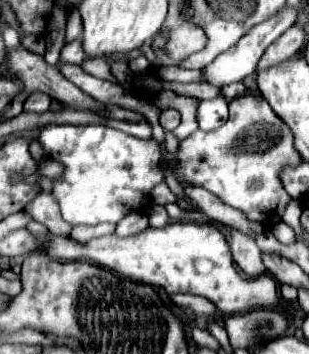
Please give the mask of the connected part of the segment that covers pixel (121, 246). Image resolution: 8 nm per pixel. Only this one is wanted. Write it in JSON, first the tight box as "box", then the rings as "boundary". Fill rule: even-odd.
{"box":[49,221,279,313],"boundary":[[[179,221],[179,223],[171,223],[163,229],[147,227],[139,235],[131,235],[125,239],[121,239],[117,235],[99,237],[99,239],[89,241],[87,245],[79,245],[71,237],[49,235],[49,253],[53,253],[53,257],[57,257],[57,261],[89,261],[89,263],[101,265],[101,267],[111,269],[117,275],[127,277],[131,281],[163,287],[167,293],[191,293],[191,295],[207,297],[223,313],[233,313],[233,311],[241,313],[241,311],[251,309],[251,307],[277,307],[277,303],[279,303],[279,299],[275,295],[275,283],[277,281],[269,273],[263,273],[255,279],[243,279],[235,269],[229,243],[225,241],[225,237],[221,233],[217,233],[217,229],[213,225]]]}

